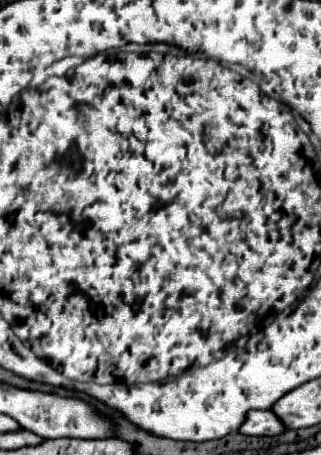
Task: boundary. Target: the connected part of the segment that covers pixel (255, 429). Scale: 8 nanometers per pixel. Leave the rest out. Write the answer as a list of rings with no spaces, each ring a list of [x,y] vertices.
[[[270,409],[248,413],[244,425],[240,427],[240,433],[244,435],[280,435],[284,431],[286,431],[284,423]]]

